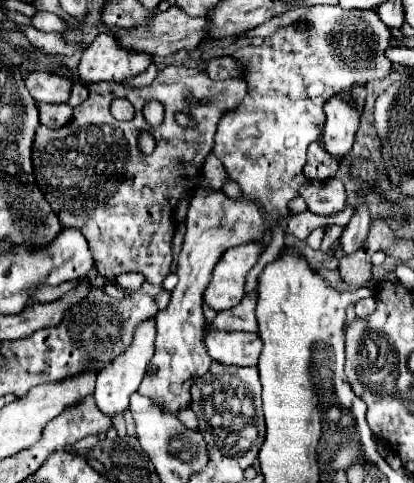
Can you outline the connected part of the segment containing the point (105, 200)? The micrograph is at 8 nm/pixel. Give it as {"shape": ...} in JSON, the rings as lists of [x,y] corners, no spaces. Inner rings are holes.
{"shape":[[[165,66],[153,84],[145,88],[127,88],[123,84],[115,82],[95,82],[89,86],[89,98],[73,108],[73,120],[59,128],[47,128],[39,126],[33,142],[33,168],[37,174],[37,182],[41,192],[45,194],[51,208],[59,214],[59,220],[67,228],[79,230],[95,256],[95,268],[97,272],[113,282],[117,276],[125,272],[139,272],[145,276],[145,282],[153,286],[163,286],[163,280],[171,272],[171,240],[175,234],[173,214],[179,206],[179,200],[183,194],[191,194],[201,184],[201,170],[207,160],[207,156],[213,152],[213,136],[219,124],[219,118],[227,110],[235,110],[239,102],[243,102],[247,94],[247,82],[243,78],[229,78],[225,82],[211,80],[203,70],[193,70],[185,66]],[[115,96],[127,96],[131,104],[135,106],[135,118],[131,122],[119,122],[111,116],[109,104]],[[213,96],[217,98],[215,104],[201,104],[201,98]],[[147,100],[159,100],[165,106],[165,120],[159,128],[151,128],[141,108]],[[175,112],[187,112],[197,120],[195,130],[183,130],[175,124]],[[149,132],[153,134],[157,146],[151,154],[143,154],[139,148],[139,134]]]}

